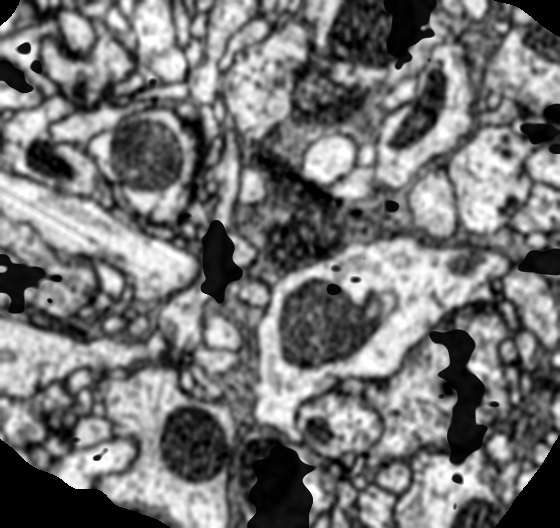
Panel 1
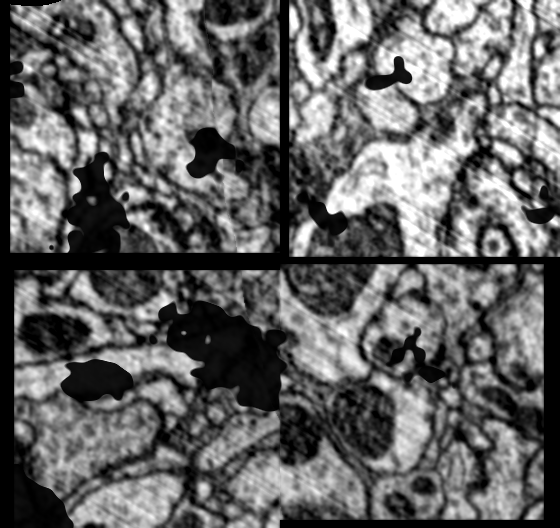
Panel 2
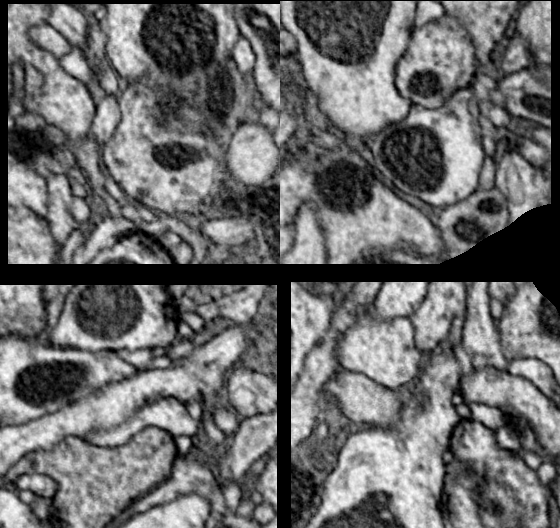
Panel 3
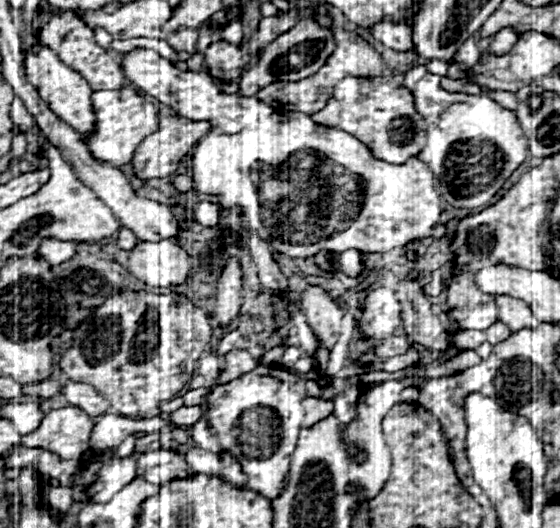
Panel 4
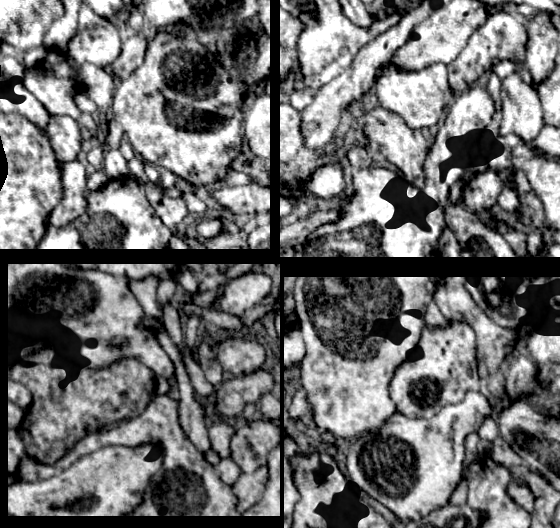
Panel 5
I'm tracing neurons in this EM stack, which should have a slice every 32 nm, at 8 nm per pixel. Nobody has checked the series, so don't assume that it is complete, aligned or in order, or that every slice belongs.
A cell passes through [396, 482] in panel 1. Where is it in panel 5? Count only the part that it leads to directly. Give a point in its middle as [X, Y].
[524, 378]

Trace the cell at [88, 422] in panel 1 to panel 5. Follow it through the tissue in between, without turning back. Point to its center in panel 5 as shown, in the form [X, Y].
[250, 488]

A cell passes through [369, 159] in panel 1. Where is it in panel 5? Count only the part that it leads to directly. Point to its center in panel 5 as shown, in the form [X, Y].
[300, 99]

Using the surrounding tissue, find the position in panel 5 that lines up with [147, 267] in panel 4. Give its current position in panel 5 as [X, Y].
[261, 116]

